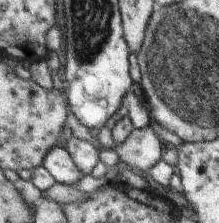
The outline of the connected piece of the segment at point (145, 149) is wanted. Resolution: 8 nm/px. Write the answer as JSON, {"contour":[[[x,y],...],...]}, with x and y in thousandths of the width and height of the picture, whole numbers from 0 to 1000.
{"contour":[[[680,561],[612,578],[571,632],[521,664],[543,722],[607,758],[671,762],[731,722],[753,650]]]}

